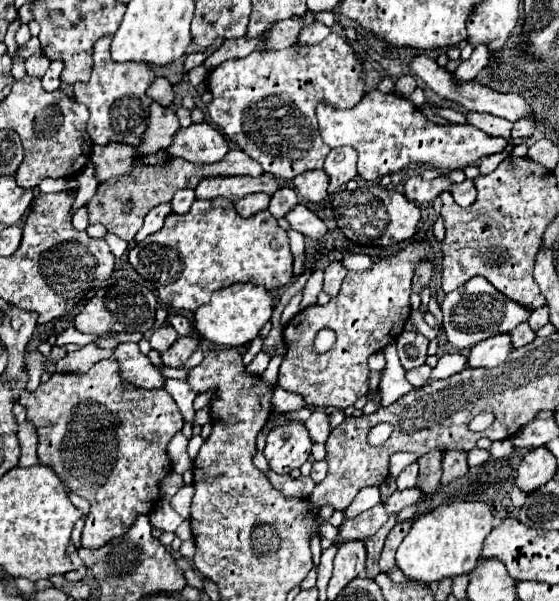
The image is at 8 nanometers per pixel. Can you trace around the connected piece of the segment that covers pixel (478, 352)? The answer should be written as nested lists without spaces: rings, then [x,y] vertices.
[[[511,334],[507,336],[491,336],[479,344],[475,344],[469,352],[469,366],[471,368],[491,368],[503,364],[509,352],[513,350]]]

